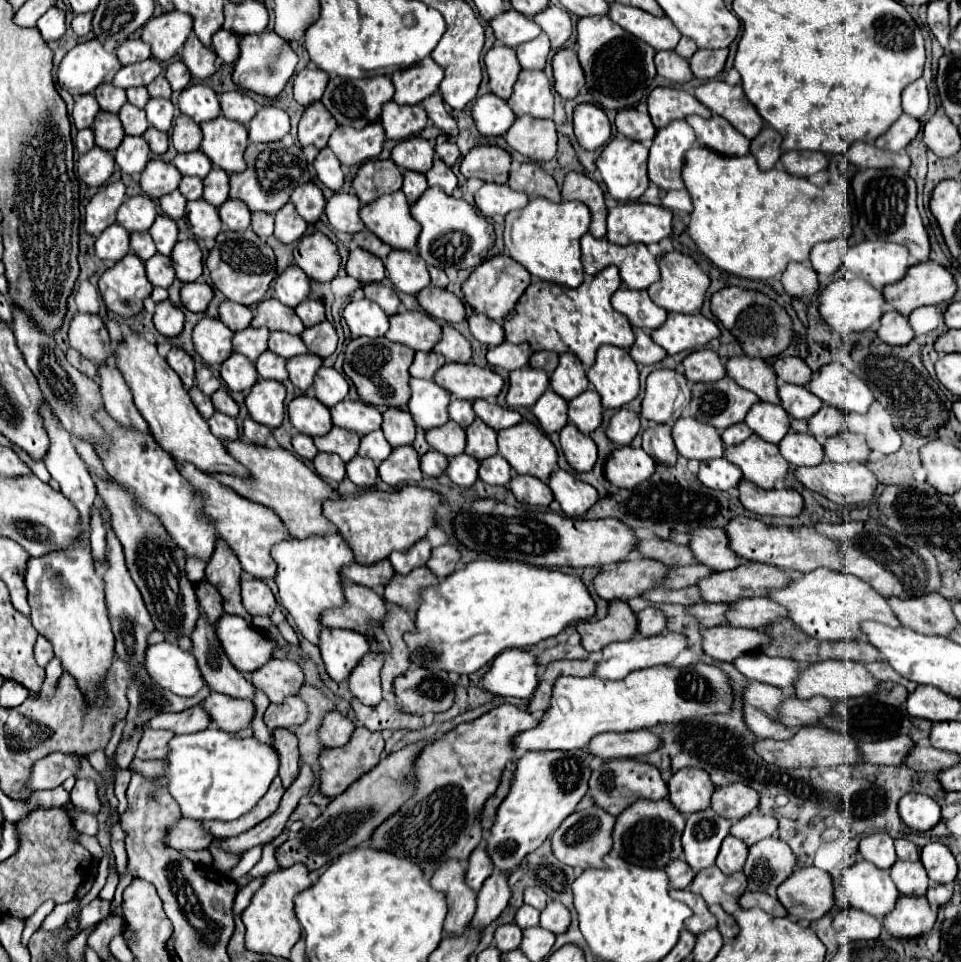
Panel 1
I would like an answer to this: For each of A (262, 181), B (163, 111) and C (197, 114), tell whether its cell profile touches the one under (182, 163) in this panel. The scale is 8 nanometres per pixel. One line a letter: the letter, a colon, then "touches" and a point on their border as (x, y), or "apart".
A: apart
B: apart
C: apart

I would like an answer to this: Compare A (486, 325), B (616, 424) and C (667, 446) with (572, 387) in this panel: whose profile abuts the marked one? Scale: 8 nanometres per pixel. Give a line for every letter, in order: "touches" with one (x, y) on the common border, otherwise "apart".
A: apart
B: apart
C: apart

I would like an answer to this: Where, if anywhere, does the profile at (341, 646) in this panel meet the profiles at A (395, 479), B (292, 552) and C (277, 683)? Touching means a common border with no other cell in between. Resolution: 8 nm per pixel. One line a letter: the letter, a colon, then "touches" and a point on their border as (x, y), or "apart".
A: apart
B: touches (318, 635)
C: apart

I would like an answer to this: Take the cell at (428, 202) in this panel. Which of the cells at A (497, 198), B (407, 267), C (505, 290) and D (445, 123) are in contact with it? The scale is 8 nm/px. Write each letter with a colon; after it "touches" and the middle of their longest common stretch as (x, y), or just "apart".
A: touches (480, 212)
B: touches (421, 257)
C: touches (480, 264)
D: apart

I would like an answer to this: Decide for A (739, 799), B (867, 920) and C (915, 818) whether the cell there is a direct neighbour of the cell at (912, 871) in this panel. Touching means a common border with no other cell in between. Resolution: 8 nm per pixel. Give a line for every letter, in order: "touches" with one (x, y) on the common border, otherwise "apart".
A: apart
B: apart
C: apart

